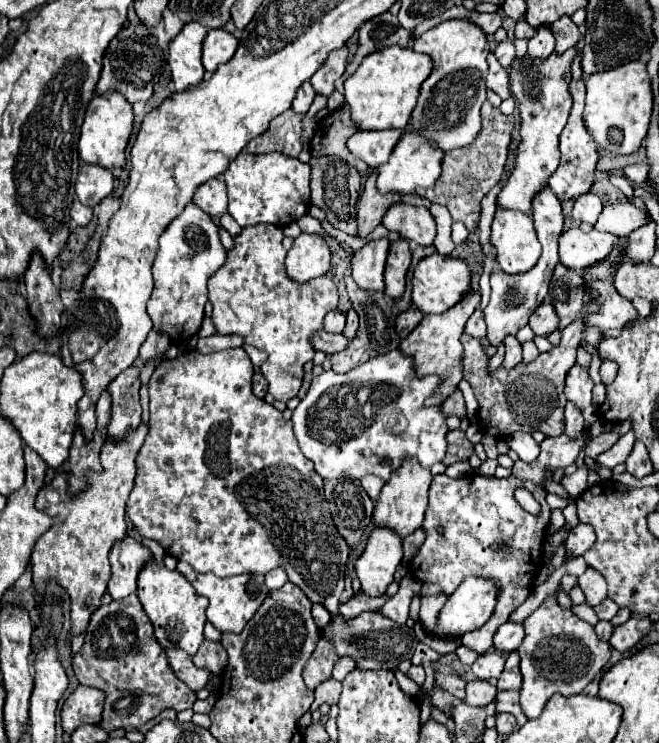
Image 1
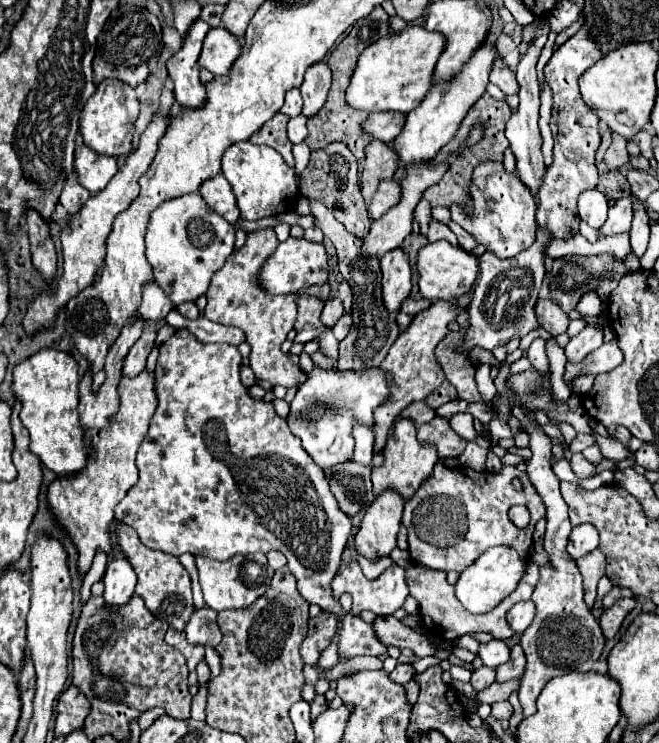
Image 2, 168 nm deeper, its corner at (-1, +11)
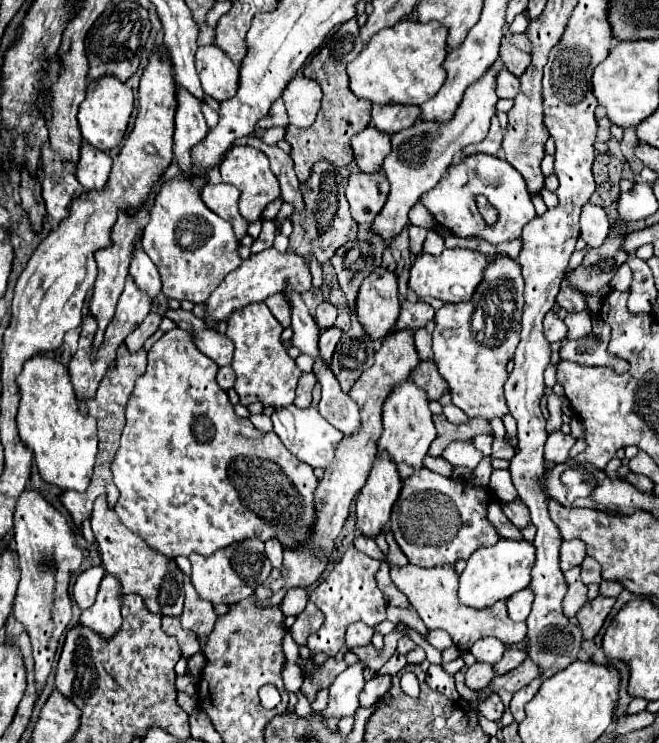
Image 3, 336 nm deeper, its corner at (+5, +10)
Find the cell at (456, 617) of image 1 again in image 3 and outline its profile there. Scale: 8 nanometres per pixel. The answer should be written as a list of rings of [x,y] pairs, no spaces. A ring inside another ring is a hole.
[[[501,539],[493,547],[477,549],[467,559],[467,567],[461,573],[459,597],[465,605],[469,605],[473,609],[485,609],[501,599],[507,599],[531,583],[533,563],[535,563],[535,547],[531,541],[525,541],[525,539],[519,539],[519,541]]]

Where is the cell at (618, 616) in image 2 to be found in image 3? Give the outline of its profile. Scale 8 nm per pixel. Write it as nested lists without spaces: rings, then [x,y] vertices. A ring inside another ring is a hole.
[[[597,595],[595,599],[587,601],[587,603],[577,611],[575,617],[577,617],[577,623],[579,623],[581,631],[583,631],[583,639],[593,639],[593,637],[599,633],[599,629],[601,629],[605,617],[609,615],[613,603],[615,603],[615,599]]]

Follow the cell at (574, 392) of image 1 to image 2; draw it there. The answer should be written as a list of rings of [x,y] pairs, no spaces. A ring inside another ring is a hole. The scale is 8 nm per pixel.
[[[585,326],[575,338],[569,340],[569,344],[565,346],[565,356],[569,362],[579,364],[585,360],[585,356],[589,352],[599,348],[601,344],[603,344],[603,330],[597,330],[593,326]]]

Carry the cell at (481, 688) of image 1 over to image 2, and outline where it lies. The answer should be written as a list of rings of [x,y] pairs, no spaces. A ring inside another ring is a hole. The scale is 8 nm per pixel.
[[[483,666],[483,668],[479,668],[479,670],[473,672],[473,676],[471,676],[471,686],[479,692],[479,690],[485,690],[487,686],[491,686],[493,680],[495,680],[495,670]]]

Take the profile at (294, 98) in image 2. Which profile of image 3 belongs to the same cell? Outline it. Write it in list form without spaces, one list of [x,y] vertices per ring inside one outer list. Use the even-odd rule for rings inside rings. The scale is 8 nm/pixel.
[[[277,99],[277,101],[271,105],[267,117],[263,117],[263,119],[259,121],[259,127],[261,127],[261,129],[269,129],[269,127],[287,127],[285,105],[283,105],[281,99]]]

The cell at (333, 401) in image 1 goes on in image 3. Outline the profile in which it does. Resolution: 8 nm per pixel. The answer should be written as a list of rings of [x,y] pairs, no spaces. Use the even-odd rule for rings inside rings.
[[[287,405],[277,409],[273,415],[273,425],[275,425],[275,433],[279,435],[279,439],[283,441],[283,445],[303,463],[311,465],[311,467],[325,467],[329,465],[329,461],[333,459],[333,453],[341,441],[341,431],[335,429],[331,423],[327,423],[319,411],[315,407],[309,409],[297,409],[295,405]]]

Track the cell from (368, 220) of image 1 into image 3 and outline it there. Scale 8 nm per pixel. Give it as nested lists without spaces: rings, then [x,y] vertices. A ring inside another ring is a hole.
[[[371,123],[361,133],[351,137],[351,147],[353,147],[353,155],[359,169],[365,173],[373,173],[381,167],[383,159],[389,155],[391,141],[387,133],[379,131]]]

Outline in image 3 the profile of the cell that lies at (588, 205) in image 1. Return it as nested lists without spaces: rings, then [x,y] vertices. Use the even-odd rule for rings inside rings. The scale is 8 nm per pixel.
[[[585,205],[581,211],[581,239],[591,247],[601,247],[609,233],[609,219],[597,205]]]

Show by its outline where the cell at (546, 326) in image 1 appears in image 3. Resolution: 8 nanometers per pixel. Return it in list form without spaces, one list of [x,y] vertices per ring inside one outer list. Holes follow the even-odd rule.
[[[549,311],[545,315],[545,337],[549,343],[555,343],[555,341],[563,341],[567,337],[567,325],[557,317],[555,311]]]

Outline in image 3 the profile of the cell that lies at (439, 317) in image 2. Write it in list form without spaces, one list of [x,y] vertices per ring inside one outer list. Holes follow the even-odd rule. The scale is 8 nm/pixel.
[[[397,331],[383,339],[381,349],[375,353],[375,363],[355,381],[355,385],[349,391],[349,397],[357,403],[361,413],[361,427],[349,435],[343,437],[337,445],[333,461],[323,469],[323,479],[319,481],[317,489],[313,491],[313,507],[315,507],[315,521],[311,525],[311,533],[301,543],[283,549],[283,563],[281,567],[273,569],[269,577],[255,589],[255,601],[259,607],[277,607],[281,605],[285,593],[293,587],[311,587],[321,573],[327,567],[329,555],[333,551],[333,541],[341,533],[347,515],[349,505],[353,497],[361,491],[365,485],[365,477],[369,477],[369,469],[377,455],[377,439],[383,433],[383,421],[381,421],[381,409],[387,399],[387,393],[391,393],[393,385],[403,383],[409,379],[411,371],[417,367],[417,351],[413,349],[413,331]]]

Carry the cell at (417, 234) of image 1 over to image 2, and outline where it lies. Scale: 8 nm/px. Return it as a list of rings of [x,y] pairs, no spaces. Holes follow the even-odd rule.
[[[389,180],[389,182],[379,184],[375,196],[371,198],[371,204],[367,206],[369,216],[371,216],[371,218],[383,216],[387,210],[391,210],[393,206],[397,206],[399,200],[401,200],[401,186],[399,186],[397,182]]]

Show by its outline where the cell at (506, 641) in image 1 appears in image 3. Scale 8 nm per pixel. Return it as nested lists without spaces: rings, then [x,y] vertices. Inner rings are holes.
[[[527,587],[521,593],[515,593],[513,597],[509,597],[507,601],[507,609],[509,609],[509,617],[513,621],[525,621],[527,615],[531,613],[531,603],[533,603],[533,591]]]

